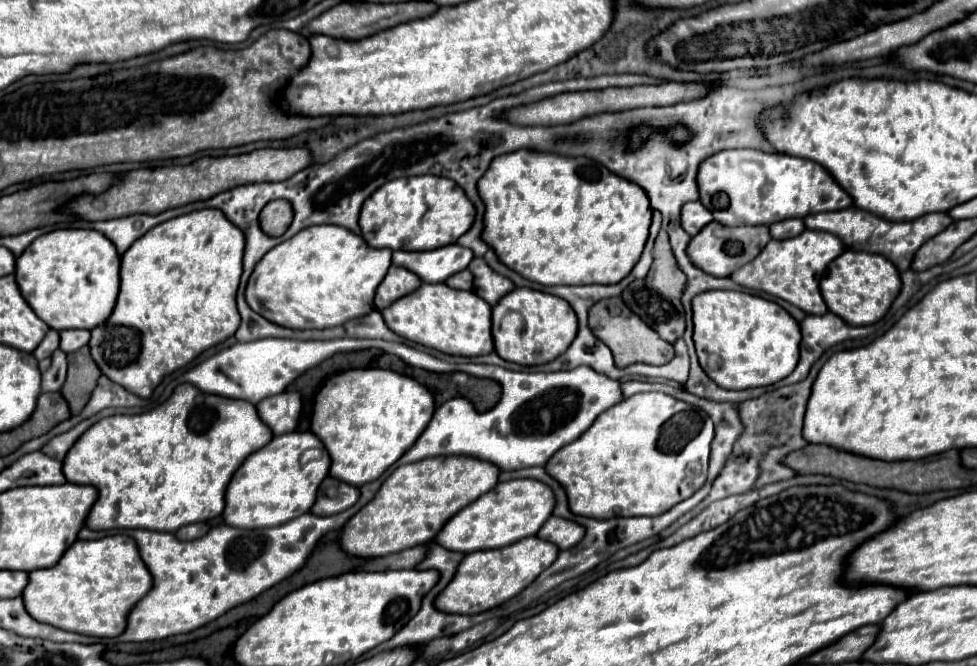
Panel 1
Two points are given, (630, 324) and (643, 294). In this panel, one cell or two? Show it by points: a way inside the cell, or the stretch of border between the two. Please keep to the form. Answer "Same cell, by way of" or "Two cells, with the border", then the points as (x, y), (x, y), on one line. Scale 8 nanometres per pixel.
Two cells, with the border (621, 296), (624, 303), (647, 326), (652, 327), (662, 339), (673, 344)

